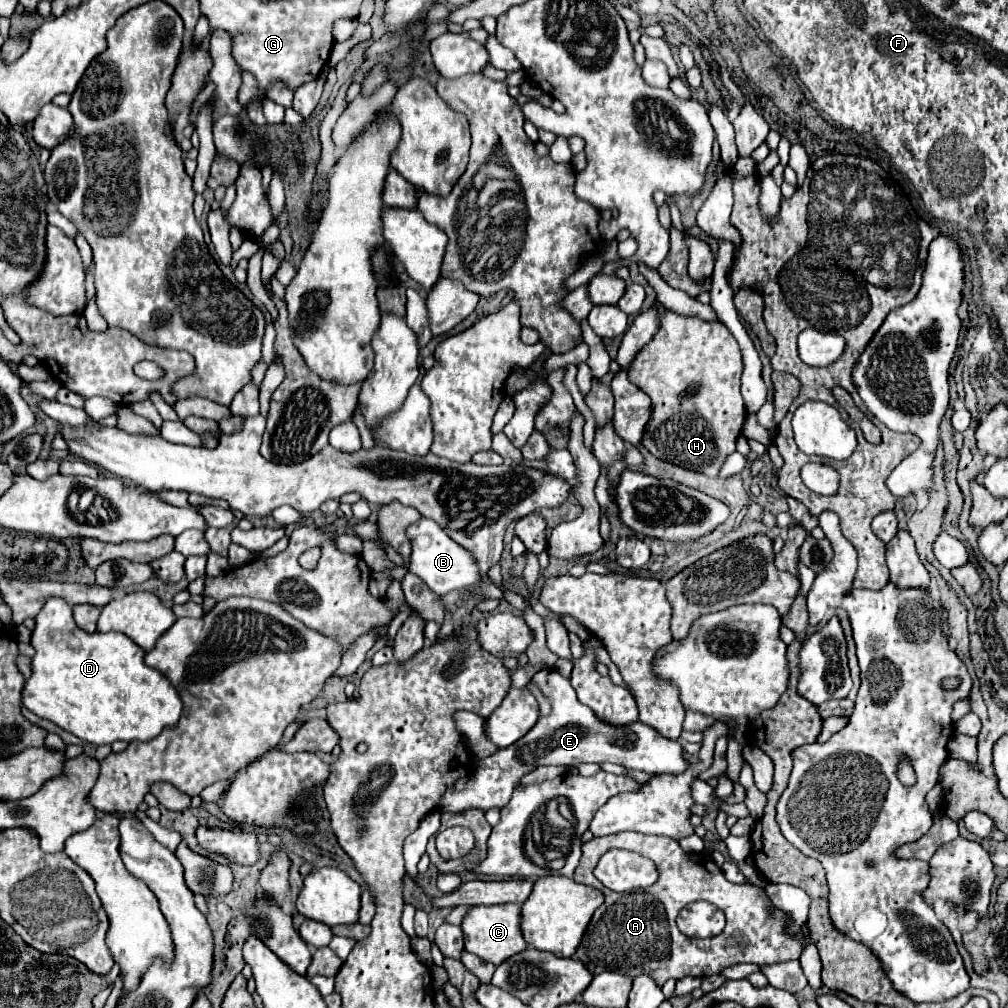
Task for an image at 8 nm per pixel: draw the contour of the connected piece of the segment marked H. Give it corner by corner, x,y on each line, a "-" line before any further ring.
661,302
651,306
659,314
657,334
637,352
629,366
629,380
651,396
651,420
647,422
643,446
657,458
683,466
687,470
715,476
721,462
735,452
735,440
745,422
745,404
741,396
741,350
721,322
705,322
699,316
685,316
667,310

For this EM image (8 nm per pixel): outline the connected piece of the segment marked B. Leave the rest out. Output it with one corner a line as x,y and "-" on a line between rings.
421,518
421,520
413,522
411,526
407,526
405,534
411,542
409,572
419,576
433,594
441,596
451,590
461,590
479,580
473,556
465,548
461,548
457,542
453,542
445,534
445,530
441,530
441,526
437,526
437,522
429,520
429,518

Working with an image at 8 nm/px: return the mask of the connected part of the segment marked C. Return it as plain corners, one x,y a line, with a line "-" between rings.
517,904
471,906
461,922
465,950
491,964
501,964
509,956
521,952
525,948
525,940
519,932
519,912
521,912
521,908

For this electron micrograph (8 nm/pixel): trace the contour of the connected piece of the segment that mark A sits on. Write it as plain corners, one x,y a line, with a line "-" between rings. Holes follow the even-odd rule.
621,832
609,838
593,838
585,842
581,850
583,856
573,874
573,880
595,886
605,896
605,902
595,910
583,934
583,940
573,954
573,958
581,960
593,976
605,970
625,974
631,980
647,974
655,980
657,986
663,986
669,978
705,978
711,974
719,974
723,968
733,964
754,963
762,966
797,960
801,956
801,940
787,932
787,924
791,922
791,918
783,910
775,908
761,888
727,882
721,868
705,852
687,854
673,838
645,836
637,832
-
609,848
637,850
641,856
653,860
659,872
657,882
631,894
617,894
601,886
601,882
593,874
593,868
-
695,900
705,900
723,911
726,919
723,934
707,940
697,940
679,932
677,914

